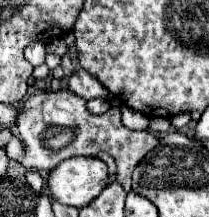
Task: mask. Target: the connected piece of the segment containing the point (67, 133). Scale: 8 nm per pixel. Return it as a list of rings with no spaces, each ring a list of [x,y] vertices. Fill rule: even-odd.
[[[61,89],[57,93],[53,91],[37,91],[35,95],[31,95],[29,99],[25,99],[25,107],[21,111],[23,115],[19,115],[19,137],[25,145],[25,157],[21,159],[21,163],[29,169],[37,169],[37,171],[51,171],[53,167],[57,167],[61,161],[75,157],[75,155],[99,155],[99,153],[109,153],[115,163],[117,163],[117,183],[125,189],[131,191],[131,173],[137,167],[137,163],[159,145],[159,139],[149,133],[149,131],[133,131],[127,129],[121,123],[121,111],[117,107],[111,107],[107,113],[103,115],[91,115],[85,107],[85,101],[79,99],[73,91]]]

